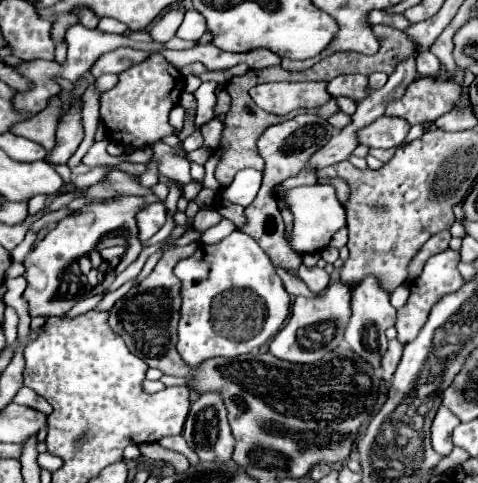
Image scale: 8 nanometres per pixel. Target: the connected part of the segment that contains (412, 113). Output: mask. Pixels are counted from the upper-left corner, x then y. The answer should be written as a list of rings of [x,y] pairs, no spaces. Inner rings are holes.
[[[422,77],[408,85],[402,99],[392,101],[386,109],[386,115],[404,117],[410,125],[430,123],[444,113],[456,109],[462,97],[460,85],[446,79]]]

